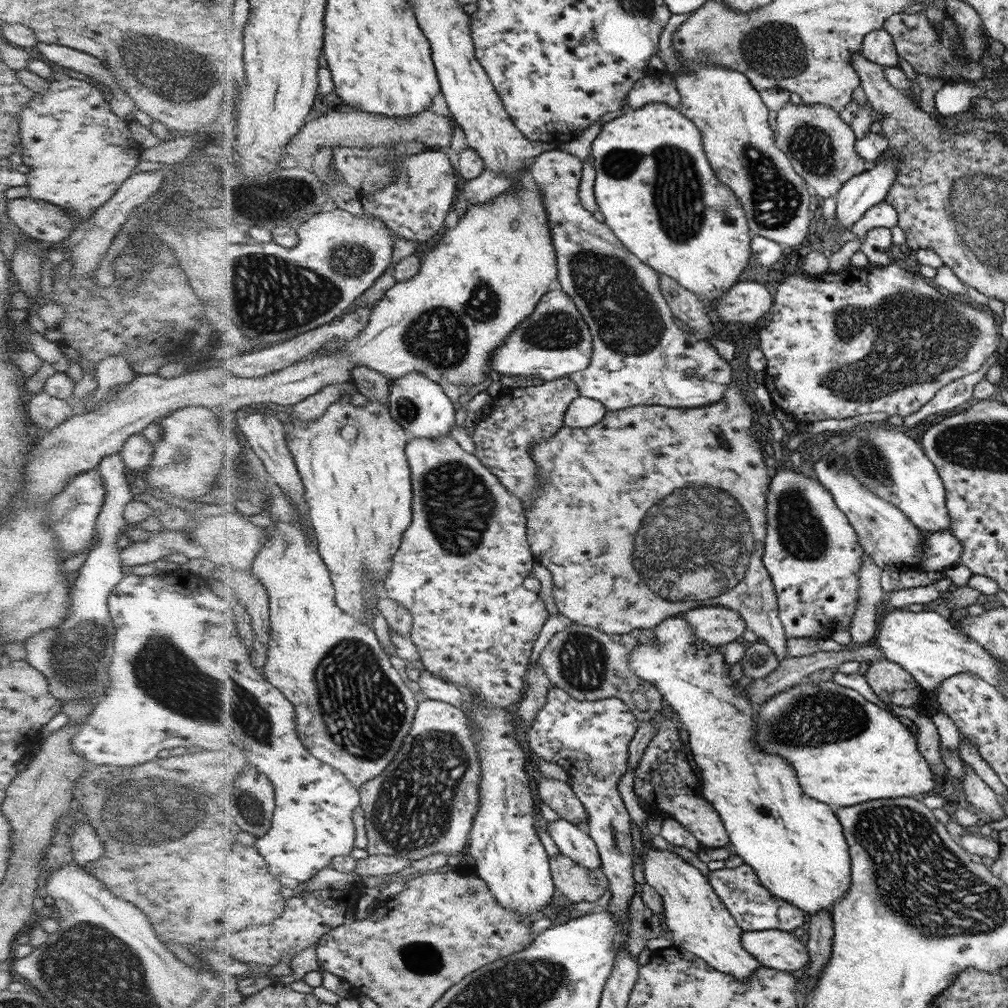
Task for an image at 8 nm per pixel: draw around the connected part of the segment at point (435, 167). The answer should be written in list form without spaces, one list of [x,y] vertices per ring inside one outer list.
[[[440,150],[400,157],[396,162],[398,180],[382,190],[368,193],[362,200],[363,208],[371,216],[381,218],[400,238],[417,244],[427,243],[444,228],[458,194],[458,171],[450,156]]]

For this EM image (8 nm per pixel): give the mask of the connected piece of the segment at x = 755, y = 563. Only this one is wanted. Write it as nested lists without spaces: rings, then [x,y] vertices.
[[[734,380],[729,385],[729,389],[725,392],[725,397],[718,402],[710,403],[706,406],[699,406],[694,408],[682,408],[682,407],[669,407],[669,406],[633,406],[622,410],[612,410],[607,411],[604,418],[591,426],[590,428],[572,428],[563,426],[561,430],[549,440],[543,440],[542,442],[535,442],[533,448],[533,458],[537,467],[539,468],[539,477],[541,478],[541,490],[537,492],[535,498],[527,500],[527,502],[522,502],[522,506],[526,506],[527,518],[527,539],[531,544],[531,550],[533,550],[534,556],[539,558],[538,564],[546,566],[552,574],[552,582],[554,583],[554,589],[552,590],[552,597],[554,597],[554,602],[560,612],[564,617],[567,617],[570,622],[573,622],[576,626],[583,625],[588,627],[593,627],[594,630],[601,631],[604,634],[619,635],[624,633],[632,632],[636,629],[654,629],[656,626],[661,625],[663,621],[668,618],[680,616],[681,614],[688,613],[690,610],[696,610],[698,608],[704,608],[704,606],[722,606],[724,608],[729,608],[731,610],[737,611],[738,614],[742,616],[742,619],[746,622],[746,627],[752,630],[756,636],[763,638],[764,644],[776,654],[778,662],[784,662],[789,657],[788,650],[788,638],[785,634],[784,624],[781,622],[780,618],[780,607],[777,603],[777,594],[774,590],[772,579],[770,578],[769,571],[767,570],[764,563],[765,554],[765,536],[766,534],[766,492],[768,490],[768,484],[770,484],[770,476],[768,476],[768,470],[764,466],[764,456],[762,456],[762,450],[760,450],[760,444],[756,442],[754,434],[752,434],[752,408],[750,404],[746,402],[746,396],[744,396],[744,388],[738,380]]]

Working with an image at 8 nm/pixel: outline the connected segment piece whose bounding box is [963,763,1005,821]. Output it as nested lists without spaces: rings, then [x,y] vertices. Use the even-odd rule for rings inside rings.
[[[966,763],[964,768],[963,789],[971,804],[970,808],[982,816],[990,814],[996,821],[1004,818],[1005,810],[999,803],[997,794],[978,777],[970,764]]]

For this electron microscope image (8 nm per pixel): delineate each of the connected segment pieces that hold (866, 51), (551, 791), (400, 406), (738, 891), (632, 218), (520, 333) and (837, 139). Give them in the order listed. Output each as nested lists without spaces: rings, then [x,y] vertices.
[[[886,29],[868,34],[860,51],[870,62],[881,67],[899,66],[896,43]]]
[[[543,774],[537,788],[541,802],[550,806],[559,818],[568,819],[578,826],[588,822],[586,809],[570,784]]]
[[[410,371],[408,376],[396,380],[395,385],[392,383],[392,393],[388,403],[393,417],[420,438],[445,437],[453,433],[454,427],[456,428],[454,424],[456,424],[457,411],[452,398],[446,394],[444,386],[434,382],[434,379],[428,378],[424,371]]]
[[[745,864],[736,868],[724,867],[719,870],[709,872],[709,882],[719,898],[729,909],[729,913],[736,919],[738,926],[744,931],[759,930],[784,930],[794,931],[804,924],[806,912],[797,906],[770,894],[767,888],[760,884],[758,877],[752,867]]]
[[[650,103],[640,109],[630,109],[623,116],[614,118],[614,120],[604,124],[596,139],[592,141],[591,154],[594,170],[597,174],[595,181],[597,205],[600,212],[602,212],[602,216],[604,216],[604,223],[639,259],[643,259],[657,272],[667,274],[670,278],[674,278],[676,282],[679,282],[680,286],[698,295],[702,301],[705,301],[705,306],[708,308],[708,304],[711,304],[713,300],[717,300],[717,298],[721,298],[731,286],[739,282],[740,274],[750,264],[753,233],[749,230],[747,218],[738,197],[716,177],[714,170],[710,167],[704,146],[701,132],[678,109],[664,103]]]
[[[562,289],[550,291],[538,301],[537,308],[529,314],[498,349],[494,350],[489,365],[492,371],[502,372],[502,376],[529,376],[539,378],[540,382],[569,378],[578,371],[584,370],[591,362],[593,356],[593,335],[587,322],[581,315],[573,299]]]
[[[788,102],[776,114],[776,142],[792,160],[794,170],[814,188],[820,200],[837,196],[850,178],[872,167],[856,151],[856,136],[837,111],[823,105]]]

